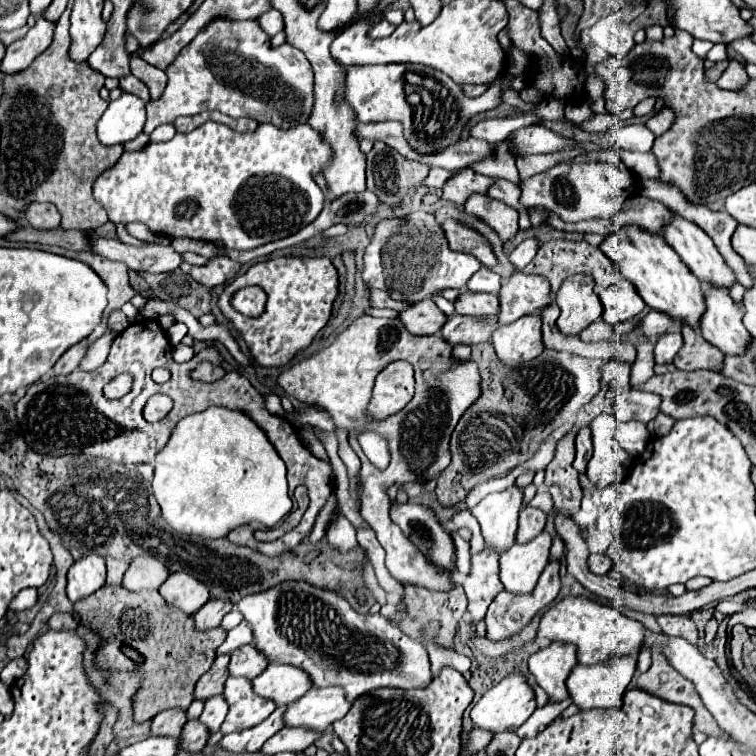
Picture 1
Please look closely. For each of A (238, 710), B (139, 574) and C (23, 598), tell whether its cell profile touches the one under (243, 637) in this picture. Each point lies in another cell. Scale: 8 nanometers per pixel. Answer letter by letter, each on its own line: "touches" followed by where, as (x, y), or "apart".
A: apart
B: apart
C: apart

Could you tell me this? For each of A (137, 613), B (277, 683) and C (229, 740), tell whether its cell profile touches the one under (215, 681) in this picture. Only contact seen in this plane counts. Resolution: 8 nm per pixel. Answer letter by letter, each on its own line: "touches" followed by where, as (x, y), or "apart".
A: touches (201, 676)
B: apart
C: apart

